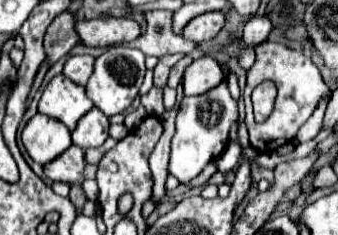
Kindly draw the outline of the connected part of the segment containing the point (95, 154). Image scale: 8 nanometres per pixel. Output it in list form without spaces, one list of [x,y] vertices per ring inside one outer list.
[[[108,137],[100,147],[86,149],[86,161],[88,161],[88,163],[94,163],[94,165],[100,163],[100,159],[102,159],[102,157],[104,157],[104,155],[114,147],[114,145],[116,145],[116,141],[114,141],[112,137]]]

